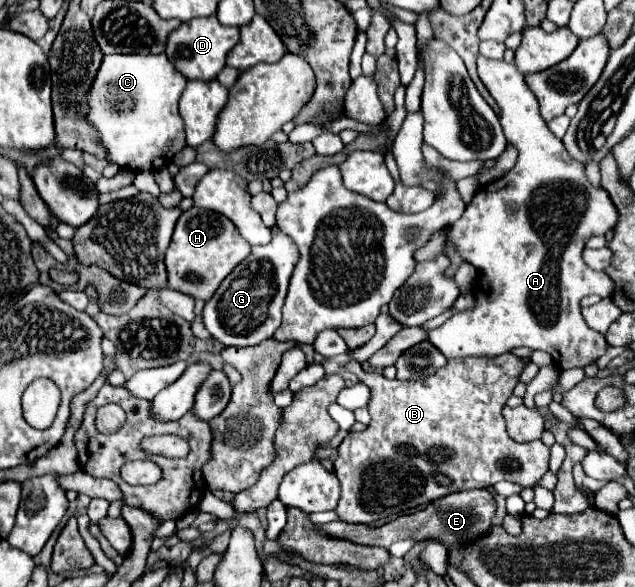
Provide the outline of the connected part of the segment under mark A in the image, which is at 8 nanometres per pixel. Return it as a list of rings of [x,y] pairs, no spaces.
[[[477,58],[477,72],[485,88],[491,92],[501,108],[501,126],[505,138],[519,150],[517,164],[507,176],[481,186],[473,200],[467,204],[465,214],[447,228],[445,246],[451,246],[459,256],[479,270],[474,288],[475,306],[453,314],[445,324],[429,332],[429,340],[447,358],[465,356],[499,356],[509,352],[509,348],[527,346],[539,348],[551,354],[553,362],[561,368],[575,368],[593,364],[605,352],[605,338],[599,332],[587,328],[579,300],[592,294],[601,298],[611,297],[614,282],[604,272],[592,271],[581,260],[585,240],[591,236],[607,234],[617,226],[619,212],[605,188],[587,184],[585,166],[571,158],[563,142],[549,130],[547,122],[541,118],[539,102],[527,88],[525,78],[519,74],[515,64],[503,60]]]

